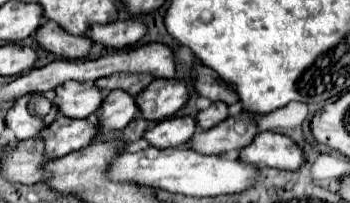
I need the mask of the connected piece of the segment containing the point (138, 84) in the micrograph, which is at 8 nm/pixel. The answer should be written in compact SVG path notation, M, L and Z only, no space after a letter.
M115 73L111 77L101 77L95 81L95 85L103 91L113 91L113 89L123 89L131 95L139 95L155 77L147 77L143 73Z

